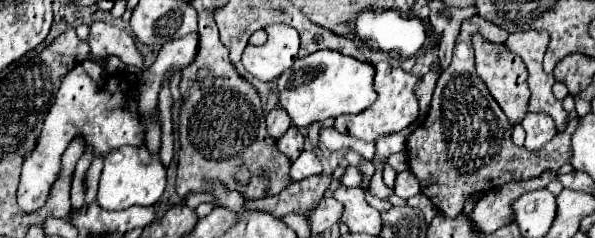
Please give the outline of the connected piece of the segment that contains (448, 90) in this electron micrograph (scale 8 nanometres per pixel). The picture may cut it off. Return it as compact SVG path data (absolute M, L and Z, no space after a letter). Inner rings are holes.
M480 16L464 20L452 52L452 64L438 78L430 112L408 138L410 170L420 180L422 194L428 196L444 216L458 216L464 208L464 200L476 190L488 192L508 182L536 178L546 170L560 170L570 162L570 134L578 124L578 118L574 118L566 130L558 132L544 148L540 148L540 152L528 152L526 148L512 144L512 126L508 118L476 74L472 48L474 34L482 34L484 40L494 44L504 44L508 38L500 26L486 22Z

